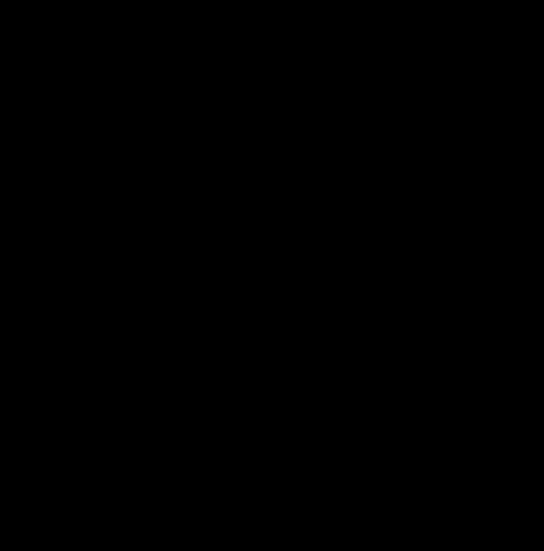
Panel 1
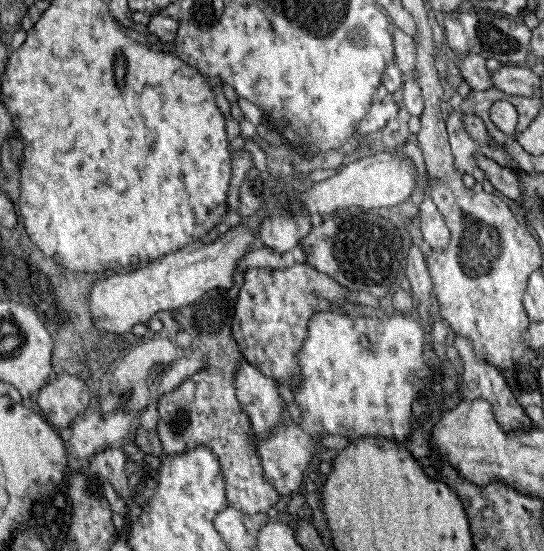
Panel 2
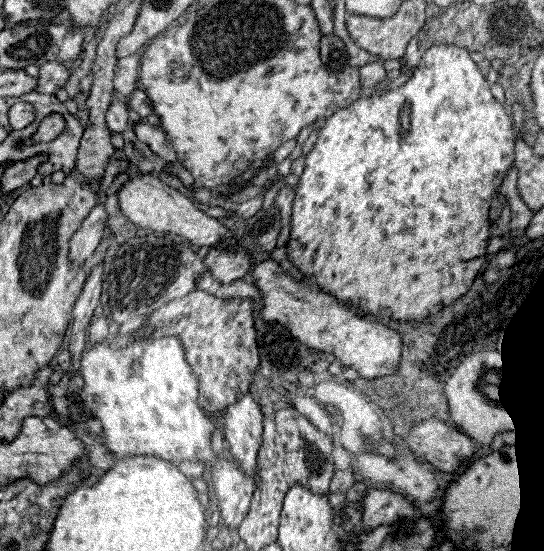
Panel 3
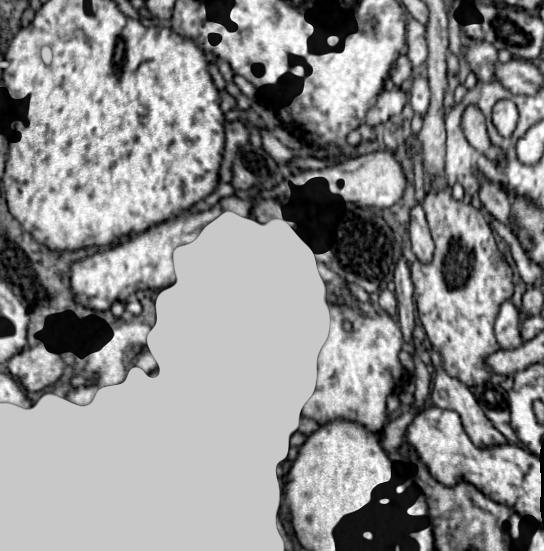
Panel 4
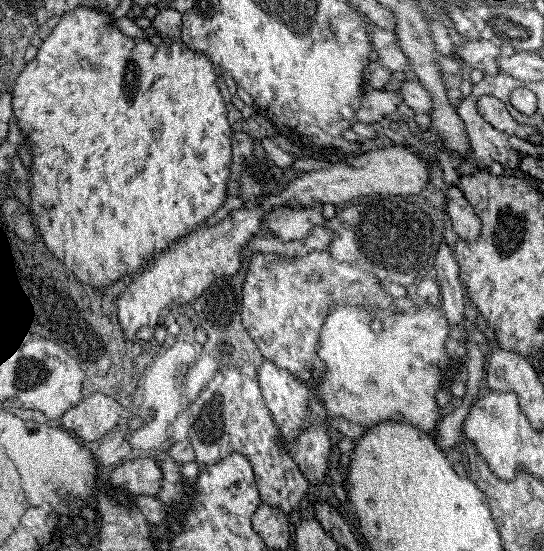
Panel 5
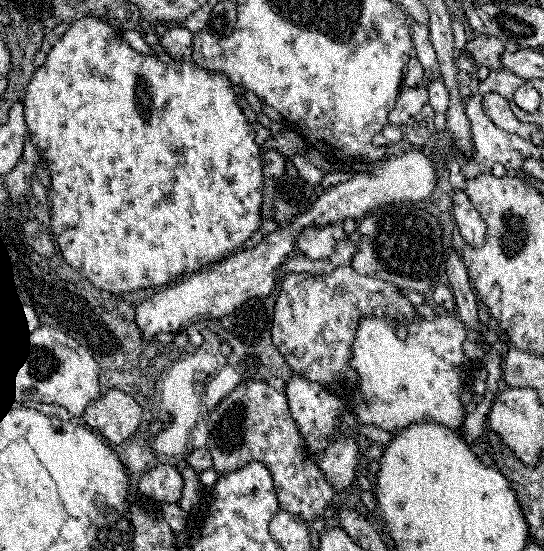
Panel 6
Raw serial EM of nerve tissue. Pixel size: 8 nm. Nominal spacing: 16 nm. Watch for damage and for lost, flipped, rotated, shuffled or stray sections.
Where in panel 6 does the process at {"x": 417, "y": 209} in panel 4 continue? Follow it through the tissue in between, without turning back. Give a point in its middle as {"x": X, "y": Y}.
{"x": 473, "y": 229}

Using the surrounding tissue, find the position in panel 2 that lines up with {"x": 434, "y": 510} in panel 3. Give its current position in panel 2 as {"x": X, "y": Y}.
{"x": 73, "y": 465}

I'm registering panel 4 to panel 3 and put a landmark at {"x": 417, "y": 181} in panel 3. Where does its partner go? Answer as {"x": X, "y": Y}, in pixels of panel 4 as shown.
{"x": 94, "y": 112}

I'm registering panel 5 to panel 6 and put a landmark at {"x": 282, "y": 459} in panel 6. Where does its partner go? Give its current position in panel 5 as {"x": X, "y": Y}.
{"x": 260, "y": 450}

